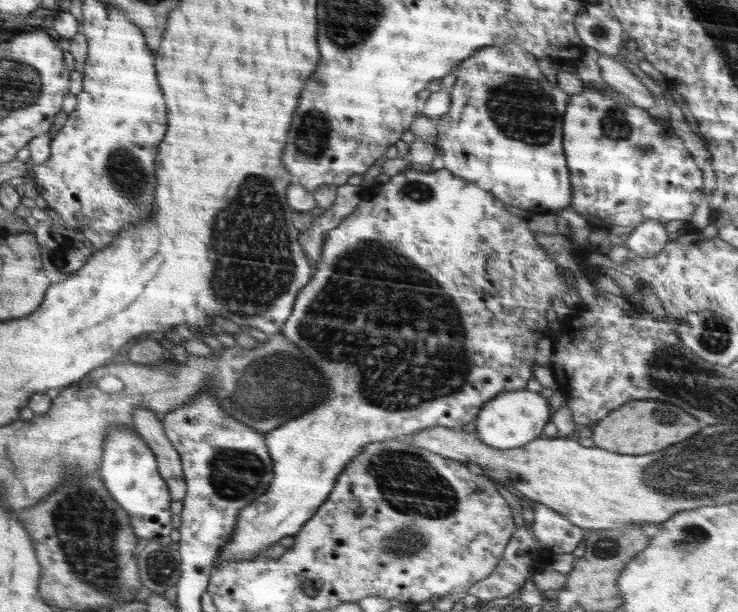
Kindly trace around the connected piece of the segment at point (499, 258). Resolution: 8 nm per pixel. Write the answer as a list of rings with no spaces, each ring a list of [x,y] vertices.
[[[446,169],[429,172],[404,170],[391,176],[384,184],[373,185],[363,190],[362,200],[356,210],[344,217],[336,228],[327,232],[320,258],[311,279],[302,290],[299,290],[292,312],[280,333],[286,336],[286,340],[292,340],[292,344],[298,346],[306,354],[306,358],[314,364],[314,368],[324,380],[326,394],[318,404],[314,404],[314,407],[264,436],[269,456],[273,461],[274,479],[266,493],[240,512],[234,534],[230,542],[222,548],[222,554],[216,558],[214,564],[252,559],[260,553],[265,554],[266,549],[278,543],[280,538],[298,533],[335,488],[344,467],[356,459],[368,444],[409,436],[434,426],[461,428],[474,420],[484,404],[494,396],[498,396],[500,392],[526,389],[528,380],[535,378],[532,367],[536,364],[534,362],[534,356],[538,352],[536,344],[538,340],[549,335],[546,310],[552,307],[554,296],[568,296],[570,290],[576,288],[574,272],[565,267],[566,271],[562,271],[563,265],[558,264],[542,246],[536,243],[535,236],[528,227],[528,220],[506,211],[504,203],[492,193],[477,184],[472,184],[472,181],[468,182],[454,176]]]

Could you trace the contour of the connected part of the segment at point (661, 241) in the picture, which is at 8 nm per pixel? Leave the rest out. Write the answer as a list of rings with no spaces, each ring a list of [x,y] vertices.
[[[648,219],[634,227],[634,231],[629,236],[625,242],[626,246],[632,254],[642,257],[656,255],[660,249],[664,249],[670,238],[666,231],[666,223],[660,223],[654,219]]]

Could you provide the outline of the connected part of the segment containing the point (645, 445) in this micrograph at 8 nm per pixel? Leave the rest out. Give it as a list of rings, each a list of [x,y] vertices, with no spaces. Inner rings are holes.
[[[632,400],[612,410],[608,416],[592,426],[595,446],[618,454],[644,455],[668,448],[676,442],[682,442],[696,434],[702,428],[702,422],[688,416],[682,408],[660,402],[660,400]]]

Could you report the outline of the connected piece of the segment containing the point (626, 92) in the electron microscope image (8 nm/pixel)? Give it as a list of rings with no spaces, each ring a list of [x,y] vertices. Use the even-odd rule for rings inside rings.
[[[600,53],[598,63],[602,71],[602,79],[611,86],[618,97],[626,97],[634,106],[642,109],[656,106],[654,94],[623,64],[604,53]]]

